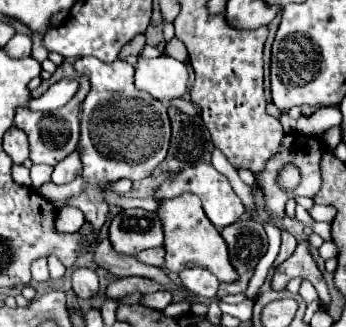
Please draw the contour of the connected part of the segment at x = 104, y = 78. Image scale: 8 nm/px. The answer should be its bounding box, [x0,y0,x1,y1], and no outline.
[67,56,171,246]

